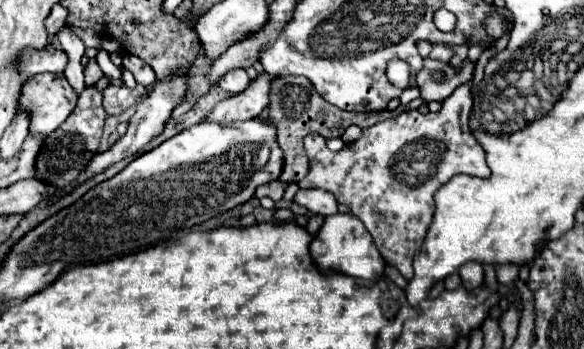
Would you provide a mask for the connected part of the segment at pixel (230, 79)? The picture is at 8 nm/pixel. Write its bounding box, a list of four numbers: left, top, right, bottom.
[218,68,250,94]

